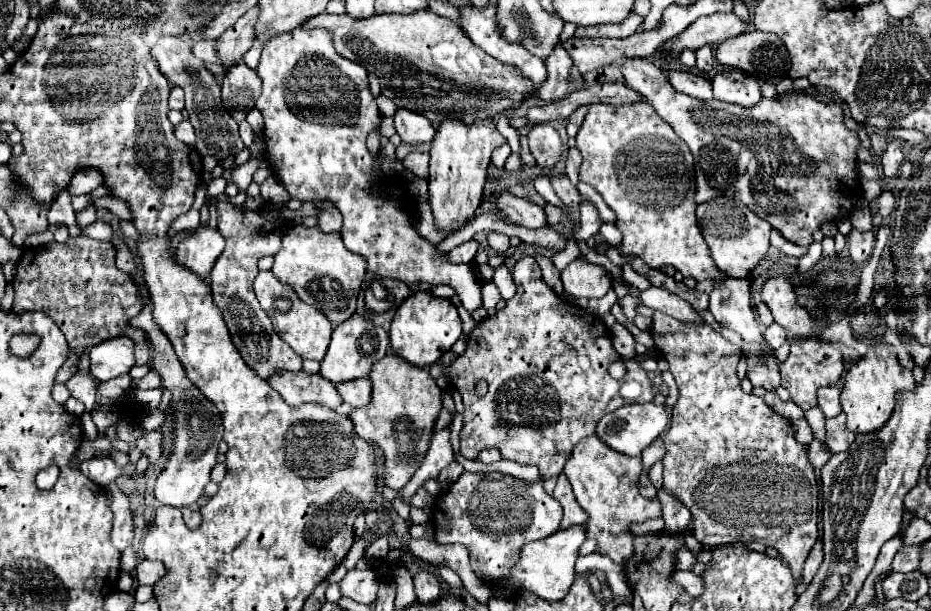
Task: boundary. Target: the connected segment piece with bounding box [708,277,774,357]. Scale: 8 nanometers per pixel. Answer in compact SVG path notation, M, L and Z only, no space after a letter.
M724 279L710 293L708 311L722 327L740 333L742 339L746 339L751 345L750 355L762 357L764 353L774 353L774 350L764 339L762 332L765 328L754 319L750 285L750 279Z

